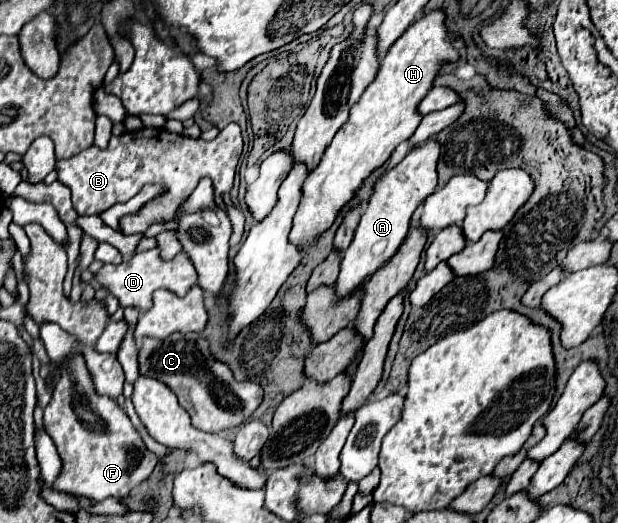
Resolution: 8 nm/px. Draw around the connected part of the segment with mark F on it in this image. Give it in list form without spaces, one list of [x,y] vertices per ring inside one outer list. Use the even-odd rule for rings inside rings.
[[[76,352],[72,358],[66,358],[60,366],[60,376],[56,388],[52,390],[52,400],[44,410],[44,426],[50,438],[56,442],[58,454],[64,462],[64,470],[56,482],[58,492],[70,492],[86,496],[94,502],[100,502],[108,496],[126,498],[128,492],[140,486],[156,468],[156,454],[148,452],[142,438],[130,424],[126,412],[108,396],[100,396],[92,386],[92,374],[86,368],[84,354]],[[74,396],[88,402],[92,414],[76,414]]]

